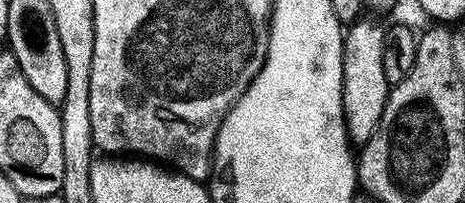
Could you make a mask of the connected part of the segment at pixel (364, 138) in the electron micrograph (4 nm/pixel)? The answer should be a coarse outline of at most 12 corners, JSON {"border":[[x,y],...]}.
{"border":[[385,27],[344,39],[344,119],[360,148],[378,132],[390,87]]}

